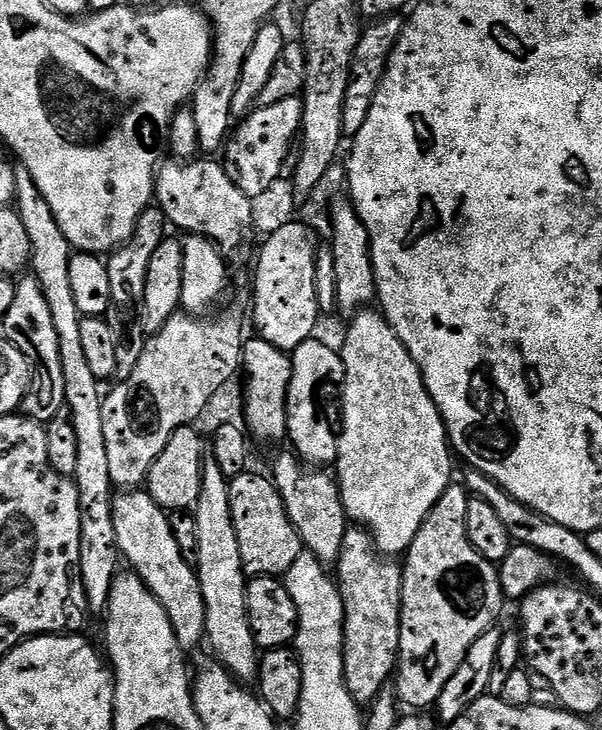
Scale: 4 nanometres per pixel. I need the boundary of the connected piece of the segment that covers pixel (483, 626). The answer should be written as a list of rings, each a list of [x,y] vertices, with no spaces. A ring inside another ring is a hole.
[[[453,482],[438,498],[434,510],[422,522],[414,542],[409,546],[402,560],[402,602],[400,603],[400,655],[394,669],[395,695],[401,705],[409,704],[412,710],[428,710],[435,705],[442,694],[442,686],[454,678],[454,670],[462,666],[466,650],[486,629],[497,623],[496,615],[506,604],[506,597],[500,588],[497,565],[492,564],[470,542],[466,534],[466,506],[470,493],[463,483]]]

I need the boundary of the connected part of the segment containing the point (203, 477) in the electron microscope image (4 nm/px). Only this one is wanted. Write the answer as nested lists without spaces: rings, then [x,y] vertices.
[[[211,454],[205,455],[204,469],[200,472],[200,493],[194,509],[196,517],[196,529],[198,530],[198,558],[195,562],[196,577],[202,590],[202,602],[206,606],[206,618],[204,619],[204,634],[207,647],[212,647],[212,652],[217,661],[223,664],[229,672],[240,682],[255,681],[260,666],[260,656],[256,646],[256,639],[250,630],[250,618],[246,606],[246,590],[248,580],[242,566],[242,554],[238,550],[238,538],[234,534],[234,522],[230,514],[230,490],[229,477],[218,470],[218,462]]]

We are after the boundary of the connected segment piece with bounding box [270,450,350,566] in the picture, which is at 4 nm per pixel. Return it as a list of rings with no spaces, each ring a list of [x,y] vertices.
[[[285,450],[273,462],[270,479],[280,492],[290,522],[298,530],[301,545],[314,553],[324,565],[335,565],[342,550],[342,538],[350,527],[340,501],[340,486],[336,483],[335,475],[324,470],[313,470],[305,466],[299,456]]]

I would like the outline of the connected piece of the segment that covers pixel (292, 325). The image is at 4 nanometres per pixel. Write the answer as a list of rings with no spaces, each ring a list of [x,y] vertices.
[[[291,222],[275,232],[263,237],[264,245],[260,248],[260,257],[256,260],[256,289],[252,292],[252,320],[256,323],[255,335],[261,340],[270,342],[270,346],[278,346],[282,351],[292,353],[298,346],[302,346],[302,342],[313,339],[316,328],[316,319],[320,316],[320,296],[316,293],[316,236],[304,224]]]

